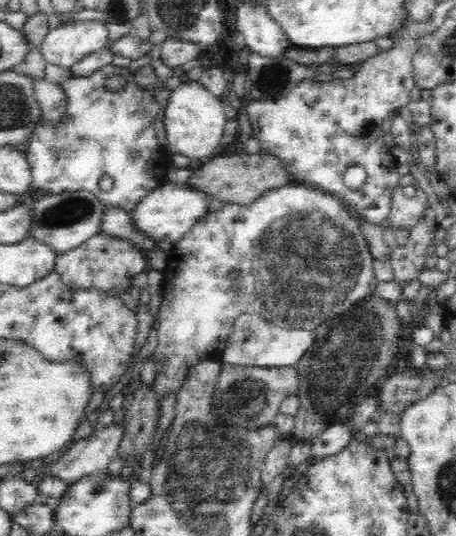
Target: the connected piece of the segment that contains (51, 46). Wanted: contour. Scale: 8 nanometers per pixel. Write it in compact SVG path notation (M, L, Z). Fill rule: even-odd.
M75 21L69 24L62 24L57 29L49 30L45 33L43 41L37 46L43 57L48 63L56 64L61 67L69 68L69 65L74 64L77 61L81 61L84 58L92 57L95 50L101 49L109 39L109 31L107 30L108 25L103 21Z

